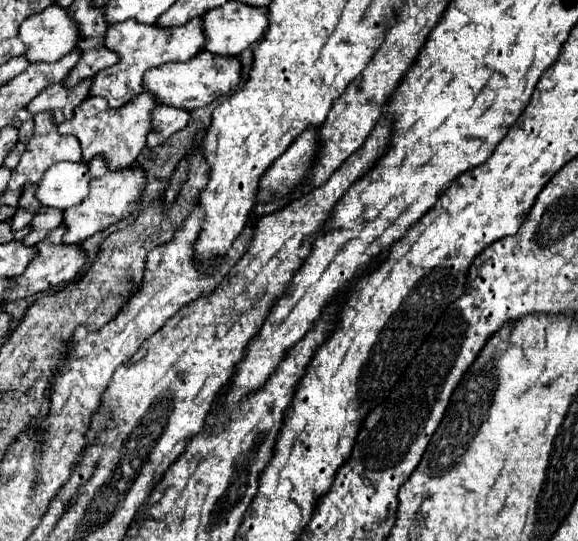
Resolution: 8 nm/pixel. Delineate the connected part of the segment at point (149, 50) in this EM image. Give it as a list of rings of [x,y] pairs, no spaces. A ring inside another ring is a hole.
[[[201,18],[189,20],[185,26],[175,28],[159,28],[155,24],[137,24],[135,20],[125,20],[121,24],[109,26],[105,34],[105,48],[113,50],[119,56],[119,62],[111,68],[105,68],[93,76],[93,84],[89,88],[91,96],[103,96],[111,108],[121,108],[131,98],[143,92],[143,74],[149,68],[157,68],[169,62],[187,62],[199,50],[203,50],[205,36]]]

